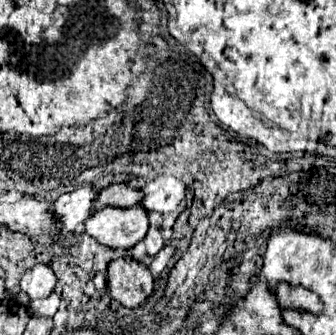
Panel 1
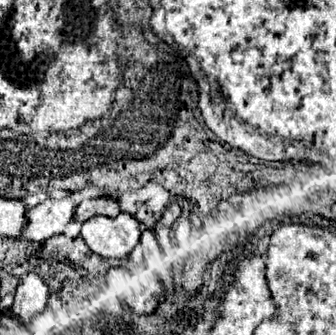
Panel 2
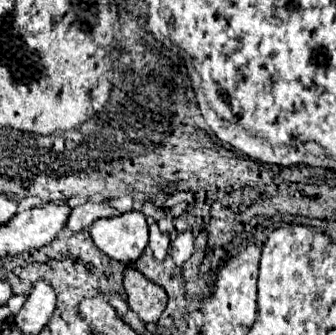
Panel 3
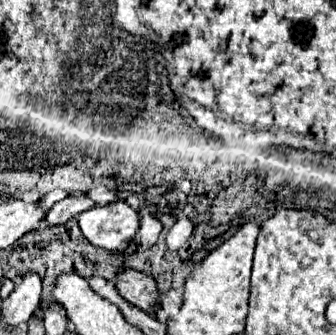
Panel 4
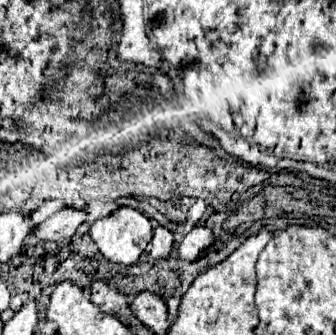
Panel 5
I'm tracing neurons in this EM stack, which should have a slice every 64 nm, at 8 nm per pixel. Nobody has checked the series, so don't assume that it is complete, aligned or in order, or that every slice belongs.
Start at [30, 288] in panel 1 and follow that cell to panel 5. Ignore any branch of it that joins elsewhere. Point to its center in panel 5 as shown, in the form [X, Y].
[18, 333]

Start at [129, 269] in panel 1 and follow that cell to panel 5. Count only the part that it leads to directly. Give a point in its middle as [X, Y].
[149, 307]

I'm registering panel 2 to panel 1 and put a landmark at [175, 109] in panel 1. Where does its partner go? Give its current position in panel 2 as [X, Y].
[166, 116]

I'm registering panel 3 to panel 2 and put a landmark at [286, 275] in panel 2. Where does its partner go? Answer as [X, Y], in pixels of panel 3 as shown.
[280, 281]

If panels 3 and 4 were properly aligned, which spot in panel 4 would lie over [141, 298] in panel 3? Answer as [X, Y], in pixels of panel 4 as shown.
[127, 280]

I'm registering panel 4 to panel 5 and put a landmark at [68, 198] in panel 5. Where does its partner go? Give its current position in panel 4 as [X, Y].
[56, 193]

